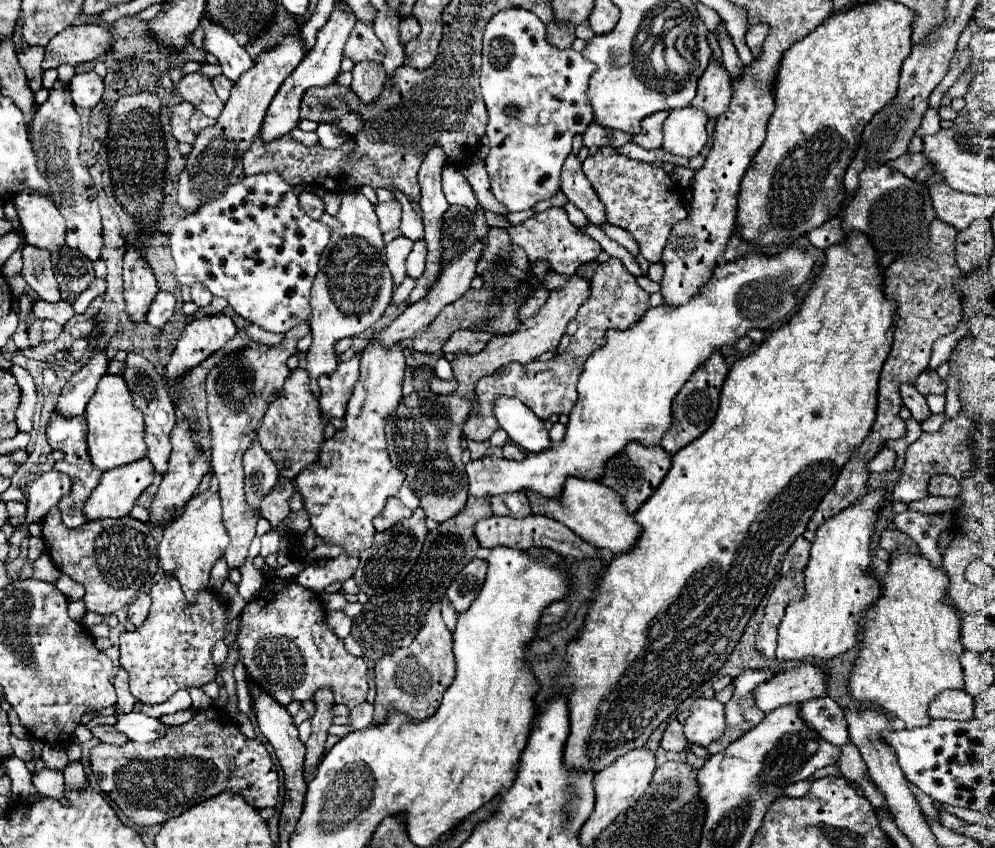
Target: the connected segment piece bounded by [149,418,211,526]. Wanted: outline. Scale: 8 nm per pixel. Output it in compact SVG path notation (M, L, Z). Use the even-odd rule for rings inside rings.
M177 420L173 432L171 432L171 444L173 444L173 452L169 458L169 470L161 480L161 486L153 498L151 504L151 526L167 526L173 520L173 510L175 508L183 508L191 496L195 494L199 482L203 480L203 476L207 472L211 472L211 460L207 458L207 452L203 450L203 446L199 442L195 442L193 438L193 430L189 426L189 420Z

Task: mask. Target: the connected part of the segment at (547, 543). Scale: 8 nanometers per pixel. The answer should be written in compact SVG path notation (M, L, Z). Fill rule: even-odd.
M531 514L527 518L511 518L511 516L491 516L491 518L485 518L481 522L477 522L475 526L475 536L479 540L479 544L483 548L495 548L495 546L507 546L507 548L513 548L513 550L527 550L527 548L549 548L549 550L555 550L557 554L565 556L565 558L577 558L577 560L587 560L587 558L601 558L603 564L609 564L611 562L611 554L609 552L603 552L601 556L601 550L597 550L595 546L591 546L589 542L581 540L575 532L571 532L567 526L559 524L557 520L549 518L549 516L539 516L539 514Z

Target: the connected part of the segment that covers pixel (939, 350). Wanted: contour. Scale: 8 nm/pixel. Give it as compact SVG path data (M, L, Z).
M963 320L952 333L943 336L933 344L933 350L929 362L929 368L936 370L941 364L948 362L951 350L955 348L957 341L962 339L969 331L969 322Z

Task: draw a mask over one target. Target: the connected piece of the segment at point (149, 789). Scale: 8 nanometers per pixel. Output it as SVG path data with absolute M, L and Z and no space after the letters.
M219 708L199 710L191 722L183 726L173 726L167 736L147 744L139 744L139 742L127 742L123 746L99 744L91 750L91 770L101 790L119 806L119 810L129 820L133 820L139 826L163 824L169 818L183 814L191 806L207 798L213 798L223 790L239 792L245 798L245 802L257 810L275 806L279 796L277 768L271 756L267 754L265 746L259 740L249 740L247 736L243 736L237 724L233 722L233 718Z

